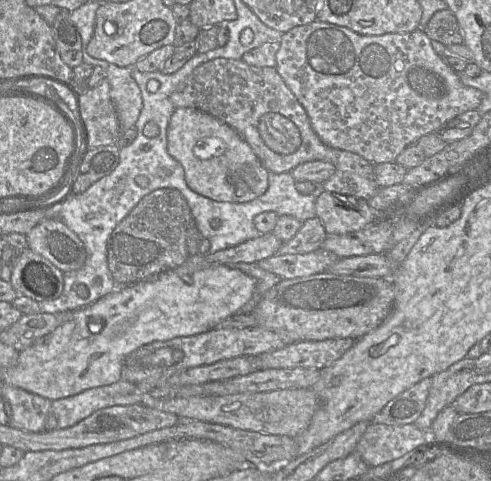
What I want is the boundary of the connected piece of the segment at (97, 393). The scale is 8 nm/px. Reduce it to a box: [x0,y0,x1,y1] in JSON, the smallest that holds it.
[50,380,143,428]

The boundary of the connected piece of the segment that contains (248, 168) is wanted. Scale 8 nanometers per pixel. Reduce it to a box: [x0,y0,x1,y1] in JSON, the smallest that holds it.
[167,108,269,203]

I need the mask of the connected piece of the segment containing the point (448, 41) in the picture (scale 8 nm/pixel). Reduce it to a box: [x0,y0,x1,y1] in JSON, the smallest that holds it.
[423,8,463,46]

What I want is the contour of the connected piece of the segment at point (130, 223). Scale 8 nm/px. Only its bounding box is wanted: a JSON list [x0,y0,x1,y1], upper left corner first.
[107,188,196,286]

